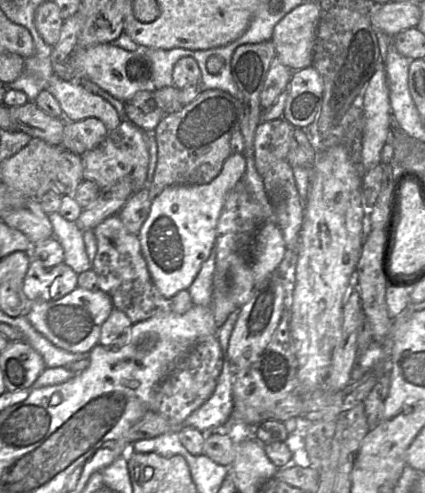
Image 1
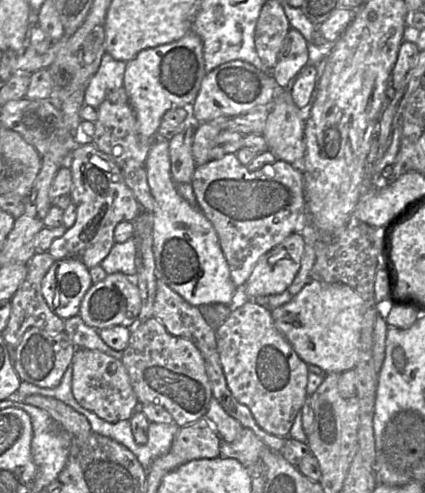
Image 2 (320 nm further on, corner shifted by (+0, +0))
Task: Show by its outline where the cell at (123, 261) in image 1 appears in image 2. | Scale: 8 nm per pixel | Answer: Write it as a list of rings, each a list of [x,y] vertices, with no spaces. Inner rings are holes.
[[[157,279],[156,297],[153,306],[154,317],[159,319],[167,331],[172,335],[179,336],[191,341],[201,352],[204,361],[206,373],[208,375],[212,395],[216,398],[224,410],[235,418],[244,428],[249,428],[264,444],[273,451],[279,452],[287,437],[275,436],[267,433],[259,427],[255,421],[250,409],[239,403],[230,391],[224,372],[220,363],[219,353],[216,342],[216,328],[210,325],[198,306],[194,306],[185,301],[180,295],[170,289],[164,281]]]

